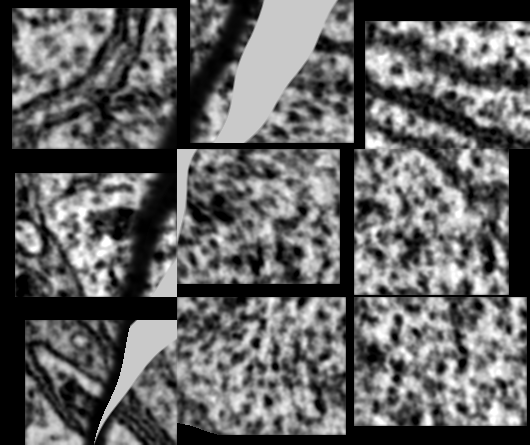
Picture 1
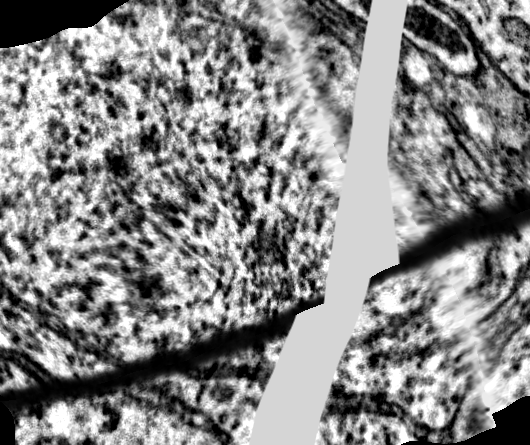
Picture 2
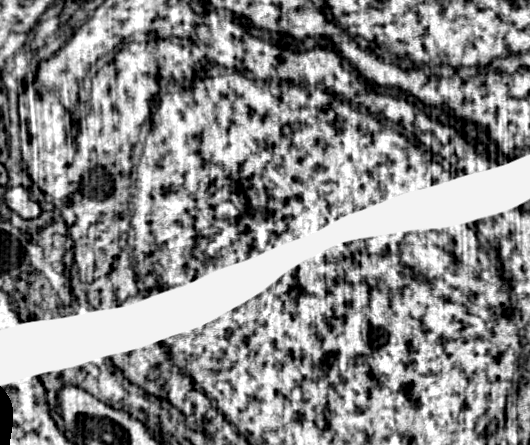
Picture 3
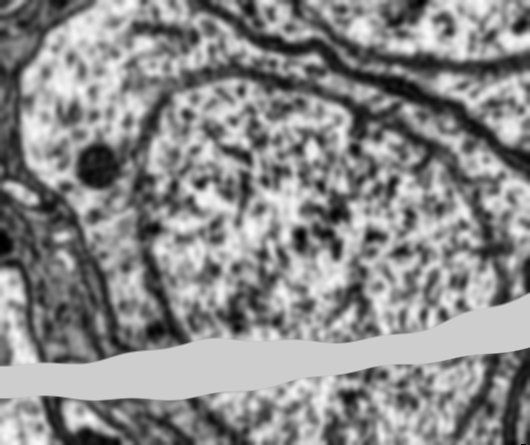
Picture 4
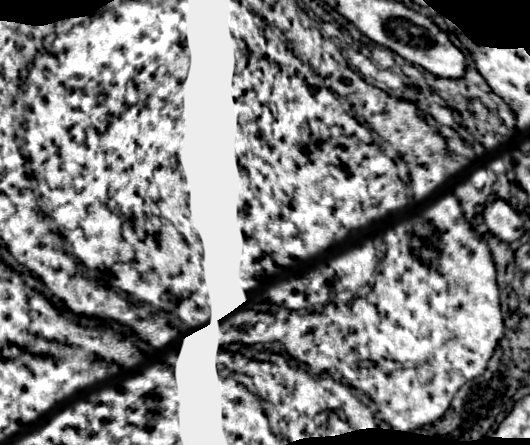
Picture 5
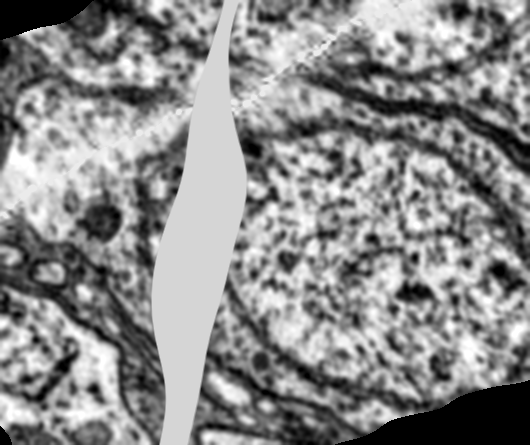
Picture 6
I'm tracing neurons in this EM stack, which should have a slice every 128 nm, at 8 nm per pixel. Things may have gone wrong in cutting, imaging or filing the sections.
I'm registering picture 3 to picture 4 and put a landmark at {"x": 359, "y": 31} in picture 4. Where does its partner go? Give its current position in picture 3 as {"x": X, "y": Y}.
{"x": 360, "y": 39}

